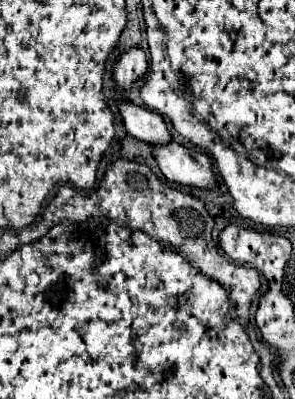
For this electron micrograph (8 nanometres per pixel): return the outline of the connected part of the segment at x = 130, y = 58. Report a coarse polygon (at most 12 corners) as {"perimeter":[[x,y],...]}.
{"perimeter":[[139,47],[119,55],[113,77],[127,91],[147,69],[147,55]]}

